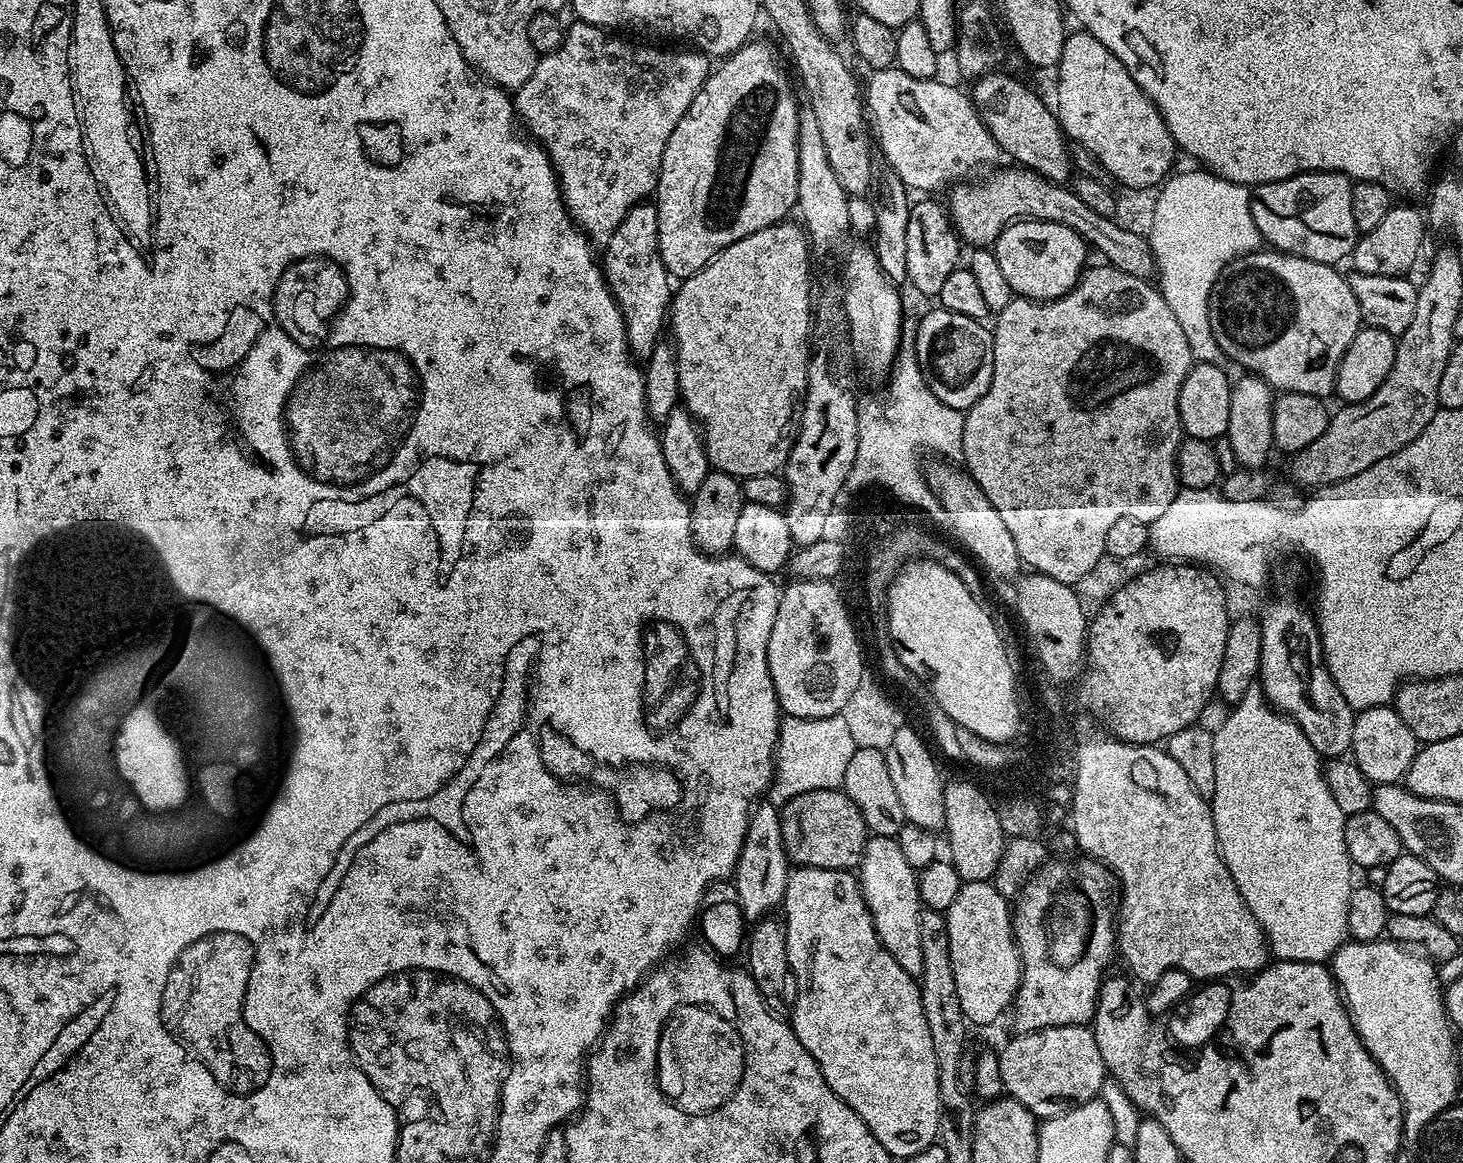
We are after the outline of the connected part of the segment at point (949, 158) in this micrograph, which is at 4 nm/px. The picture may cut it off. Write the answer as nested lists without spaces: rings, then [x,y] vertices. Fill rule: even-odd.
[[[895,66],[873,71],[869,76],[872,77],[868,80],[868,90],[866,86],[866,108],[874,125],[874,136],[878,141],[879,151],[884,153],[885,161],[892,171],[898,174],[905,188],[909,190],[921,188],[924,191],[921,193],[931,193],[928,192],[931,188],[940,188],[948,183],[951,185],[967,177],[964,175],[971,168],[976,168],[979,164],[988,164],[996,155],[1001,155],[1002,149],[993,138],[988,125],[980,119],[975,103],[971,99],[967,100],[958,89],[943,84],[940,78],[930,80],[910,78],[910,74]]]

